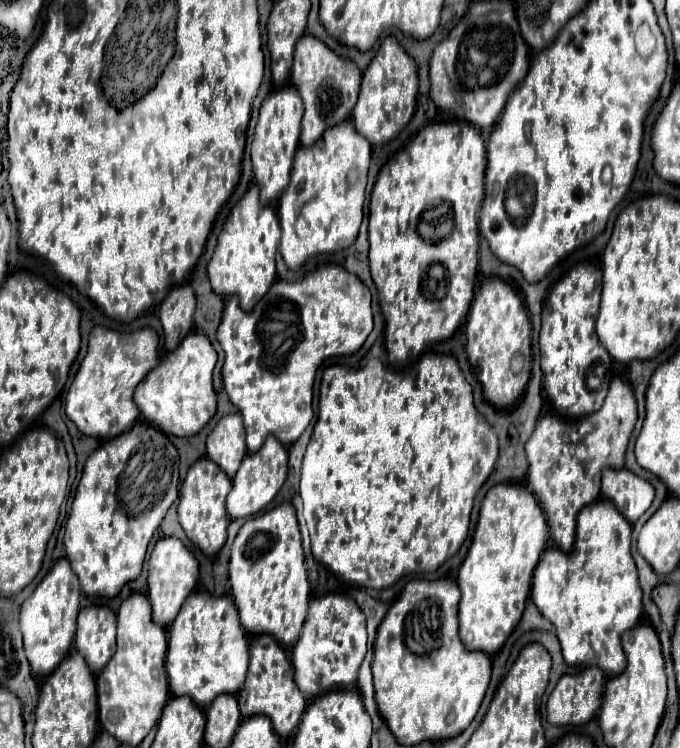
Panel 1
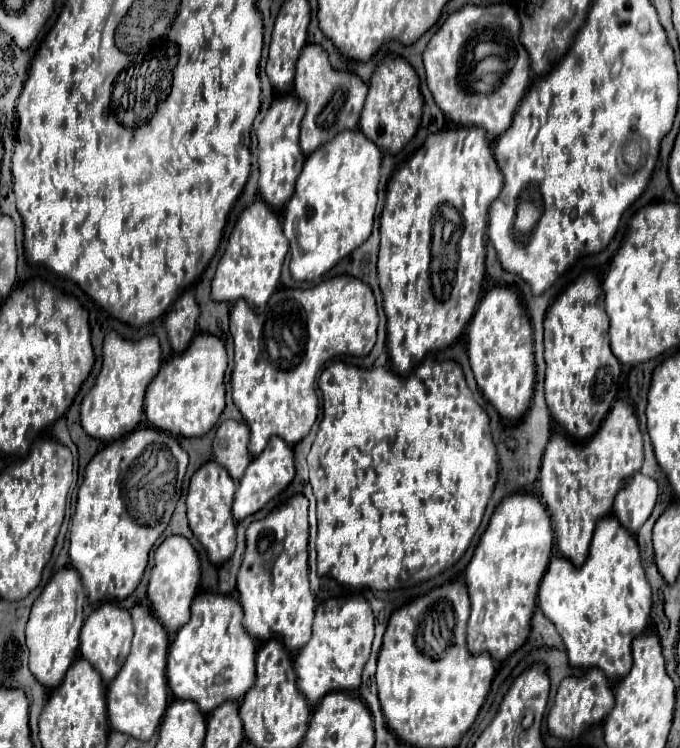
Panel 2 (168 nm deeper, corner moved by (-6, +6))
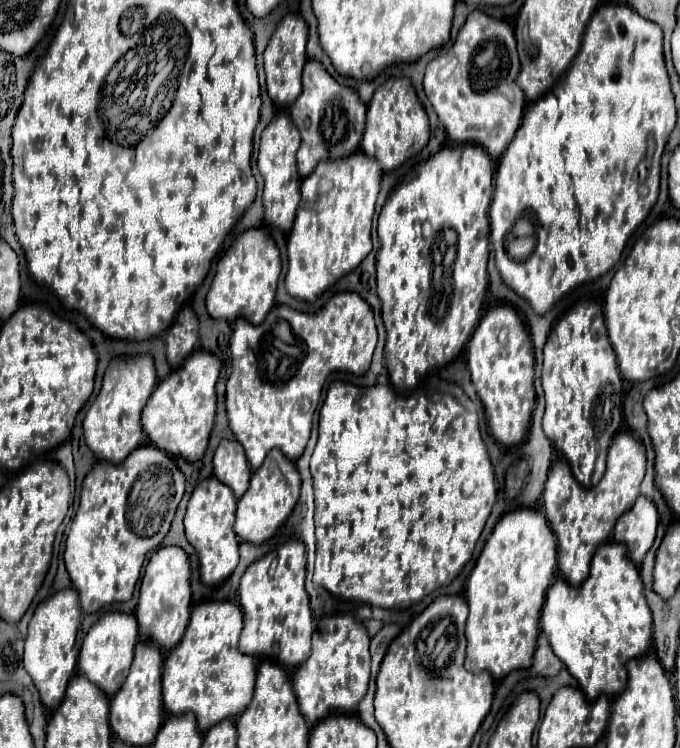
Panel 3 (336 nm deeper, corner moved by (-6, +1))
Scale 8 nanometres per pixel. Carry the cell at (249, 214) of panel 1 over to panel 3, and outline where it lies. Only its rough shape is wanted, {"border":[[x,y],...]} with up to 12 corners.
{"border":[[261,228],[217,264],[209,316],[263,322],[281,258]]}

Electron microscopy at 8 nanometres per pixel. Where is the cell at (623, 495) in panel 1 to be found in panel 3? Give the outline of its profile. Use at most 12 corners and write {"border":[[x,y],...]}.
{"border":[[639,496],[613,540],[641,566],[657,532],[655,504]]}

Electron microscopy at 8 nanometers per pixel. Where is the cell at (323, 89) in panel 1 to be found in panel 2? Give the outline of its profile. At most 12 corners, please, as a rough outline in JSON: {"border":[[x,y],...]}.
{"border":[[321,45],[297,61],[301,151],[357,129],[367,85]]}

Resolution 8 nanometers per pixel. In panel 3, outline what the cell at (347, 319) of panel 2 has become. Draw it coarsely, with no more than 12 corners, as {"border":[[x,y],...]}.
{"border":[[355,292],[237,318],[227,420],[253,470],[303,454],[325,378],[363,376]]}

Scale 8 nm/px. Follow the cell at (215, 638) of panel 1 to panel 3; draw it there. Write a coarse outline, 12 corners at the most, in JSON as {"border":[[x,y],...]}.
{"border":[[201,602],[163,664],[163,704],[201,732],[251,702],[233,602]]}

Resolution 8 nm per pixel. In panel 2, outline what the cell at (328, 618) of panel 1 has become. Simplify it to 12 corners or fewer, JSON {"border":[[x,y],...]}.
{"border":[[363,595],[317,605],[299,651],[311,705],[353,691],[371,653]]}

